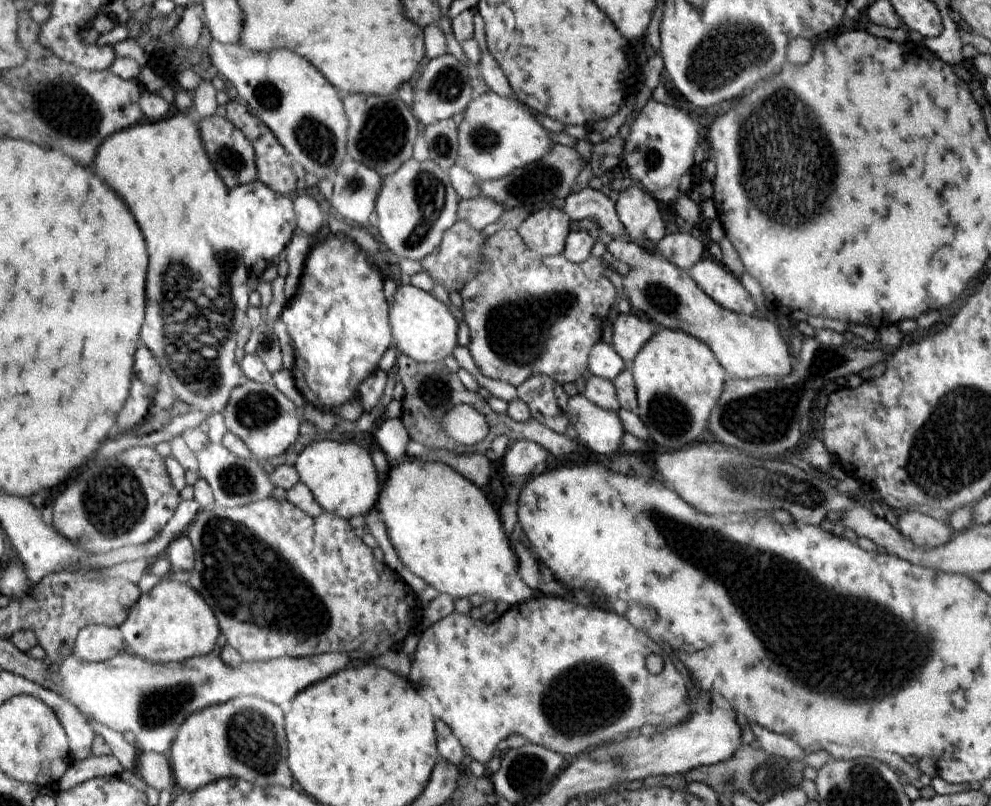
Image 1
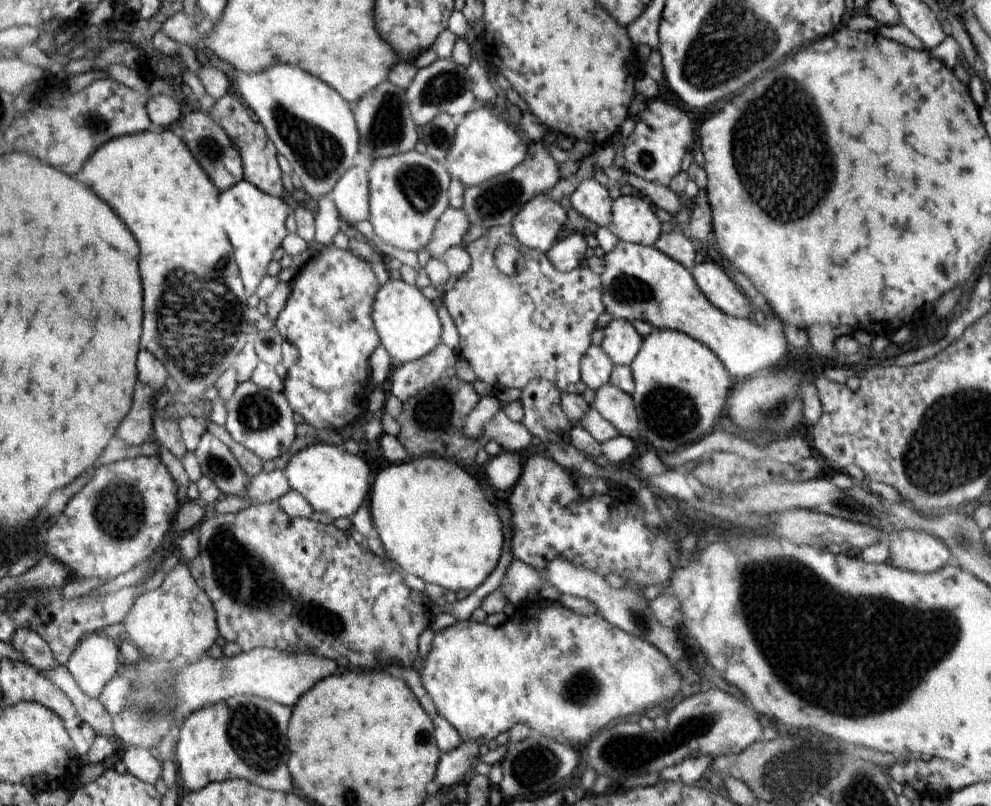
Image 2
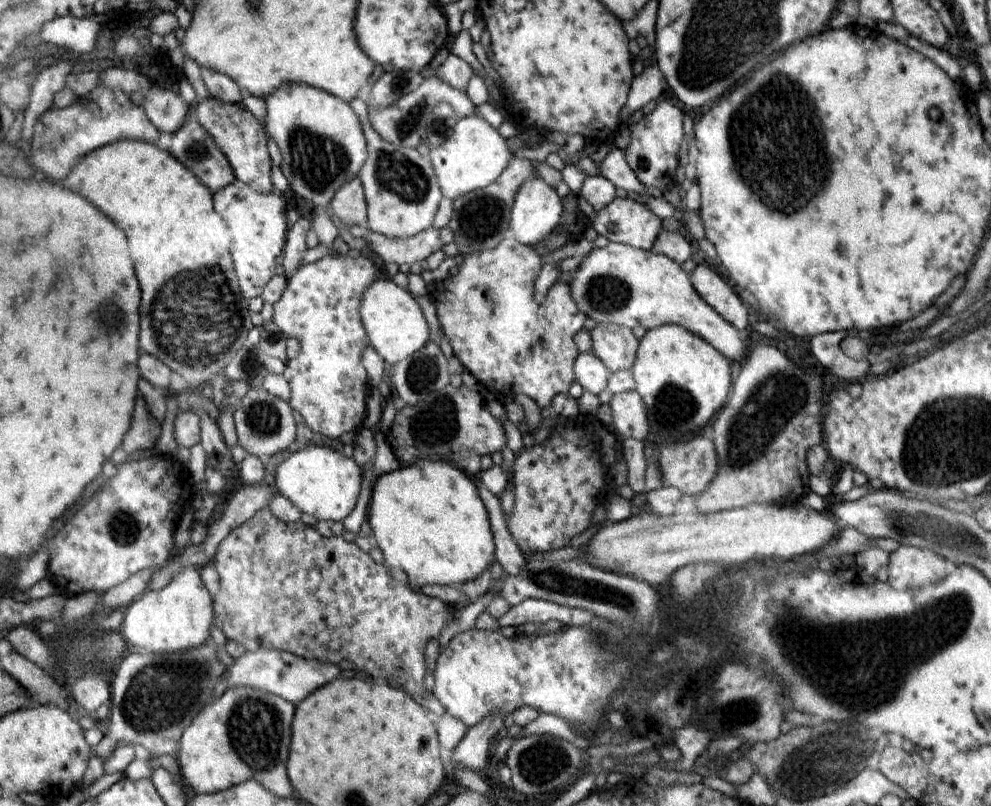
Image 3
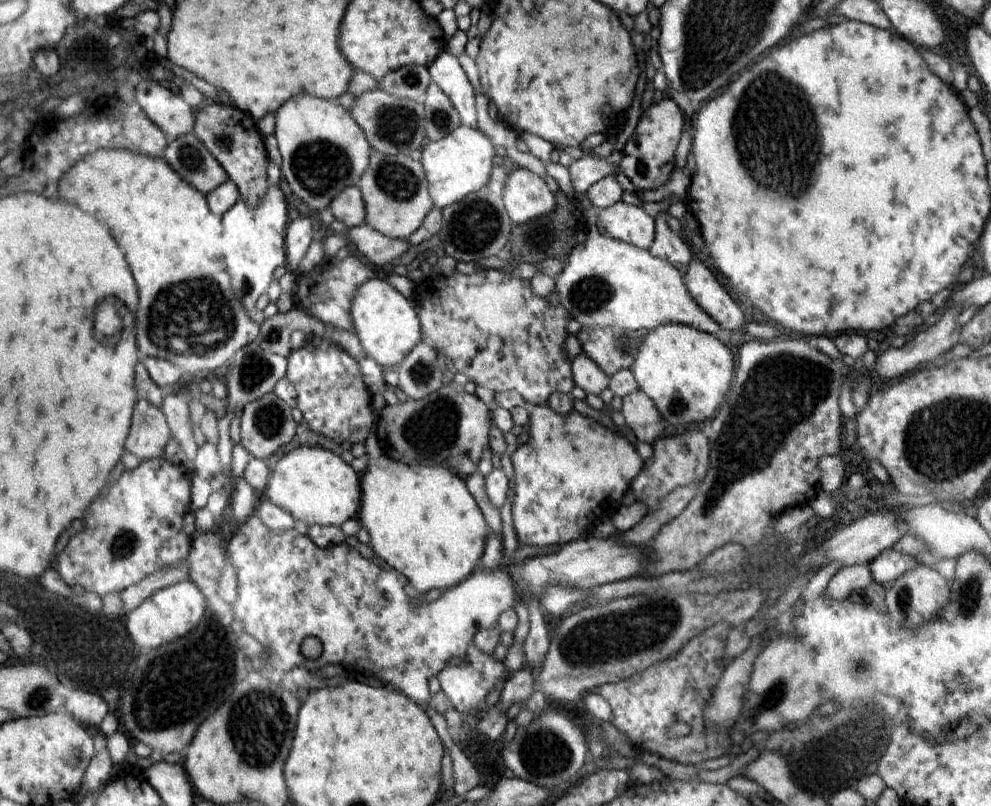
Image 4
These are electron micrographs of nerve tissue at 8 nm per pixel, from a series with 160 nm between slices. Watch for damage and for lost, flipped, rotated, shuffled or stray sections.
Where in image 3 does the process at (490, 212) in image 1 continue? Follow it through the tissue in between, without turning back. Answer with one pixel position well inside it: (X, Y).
(394, 251)

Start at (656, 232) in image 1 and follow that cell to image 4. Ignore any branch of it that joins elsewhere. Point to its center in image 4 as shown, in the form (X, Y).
(629, 224)

